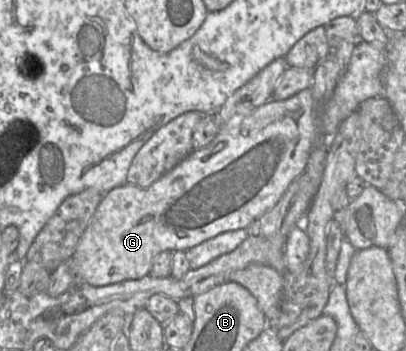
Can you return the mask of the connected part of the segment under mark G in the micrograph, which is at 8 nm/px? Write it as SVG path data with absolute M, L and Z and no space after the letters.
M358 40L347 70L341 74L331 97L323 104L316 103L310 87L285 100L271 98L251 114L233 117L219 128L208 146L194 149L187 158L150 186L141 188L125 183L104 194L72 255L77 277L93 286L141 279L150 274L154 258L162 251L186 251L220 233L247 229L255 219L271 210L289 185L305 171L318 133L330 140L361 102L383 96L379 74L385 66L385 49Z

